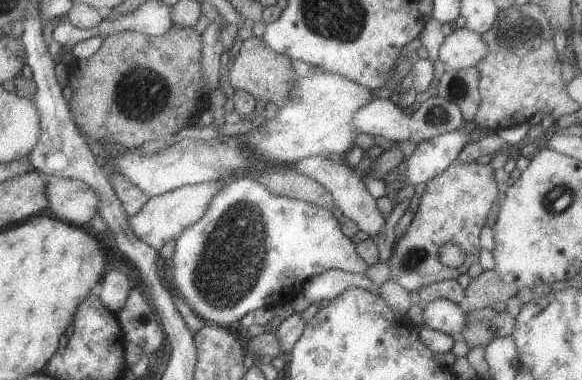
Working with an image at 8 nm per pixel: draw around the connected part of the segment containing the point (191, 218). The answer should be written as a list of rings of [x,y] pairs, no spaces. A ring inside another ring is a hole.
[[[229,180],[185,185],[165,192],[163,195],[150,197],[135,215],[127,216],[127,223],[137,239],[141,239],[143,243],[158,252],[165,241],[177,239],[185,227],[191,227],[205,215],[205,209],[209,207],[209,201],[213,199],[213,195],[217,195]]]

